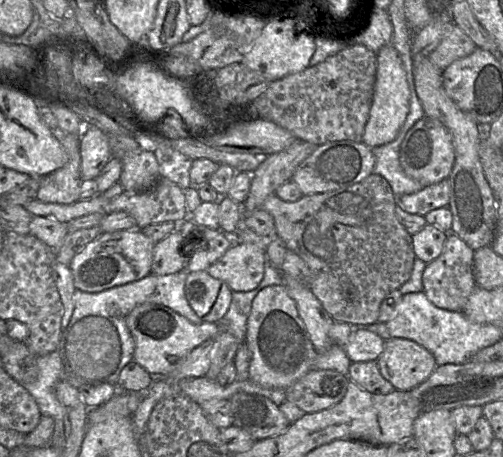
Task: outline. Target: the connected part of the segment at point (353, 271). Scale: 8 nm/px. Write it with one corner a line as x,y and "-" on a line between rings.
372,173
362,181
334,191
303,195
295,202
286,202
272,194
262,208
269,212
275,223
277,235
287,249
298,254
308,265
312,281
310,289
334,321
354,327
378,322
380,305
393,290
409,280
415,253
412,235
398,221
395,214
396,196
388,181

